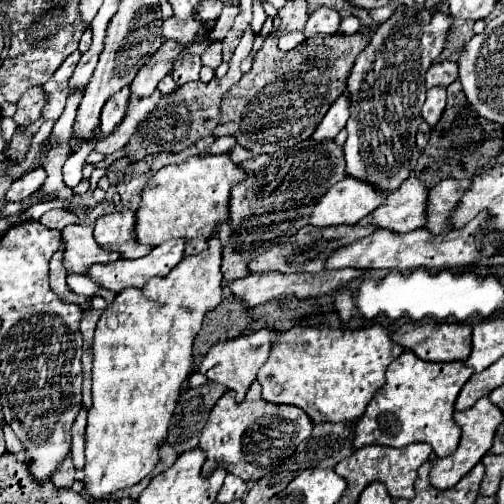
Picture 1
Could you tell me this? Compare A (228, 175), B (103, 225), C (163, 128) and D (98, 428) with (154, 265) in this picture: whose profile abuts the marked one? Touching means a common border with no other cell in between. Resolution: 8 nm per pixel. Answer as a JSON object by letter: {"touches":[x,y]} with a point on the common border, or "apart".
{"A":{"touches":[172,239]},"B":{"touches":[137,258]},"C":"apart","D":{"touches":[151,278]}}

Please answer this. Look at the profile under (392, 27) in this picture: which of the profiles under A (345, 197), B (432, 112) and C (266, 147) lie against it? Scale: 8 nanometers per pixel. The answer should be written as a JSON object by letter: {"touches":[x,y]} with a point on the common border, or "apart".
{"A":{"touches":[367,185]},"B":{"touches":[422,105]},"C":{"touches":[353,64]}}

